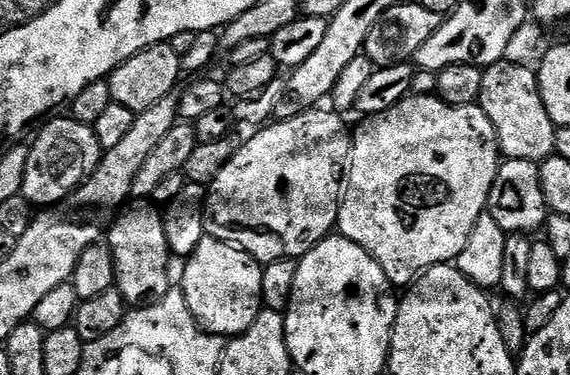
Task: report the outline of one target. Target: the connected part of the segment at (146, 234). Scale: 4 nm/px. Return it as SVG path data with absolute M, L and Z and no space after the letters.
M135 203L132 209L126 209L114 218L115 226L111 234L105 237L115 260L114 288L119 290L128 306L152 305L165 299L165 295L173 288L171 269L167 266L173 261L173 254L165 239L163 213L151 203Z

